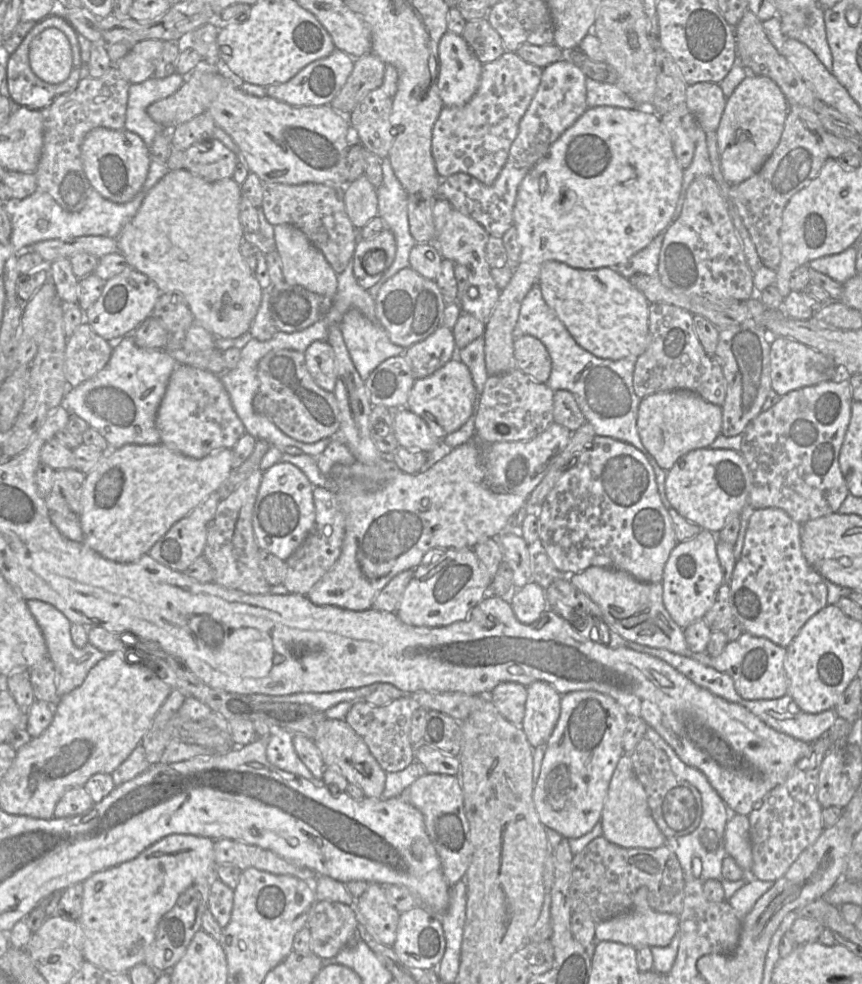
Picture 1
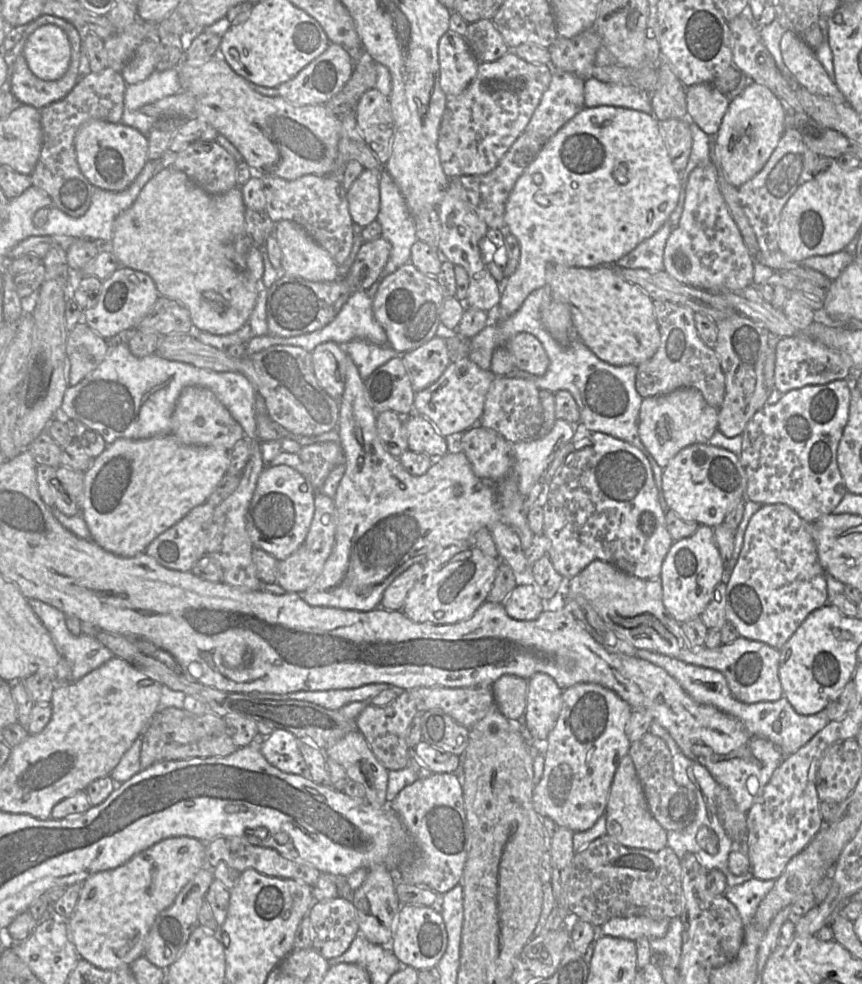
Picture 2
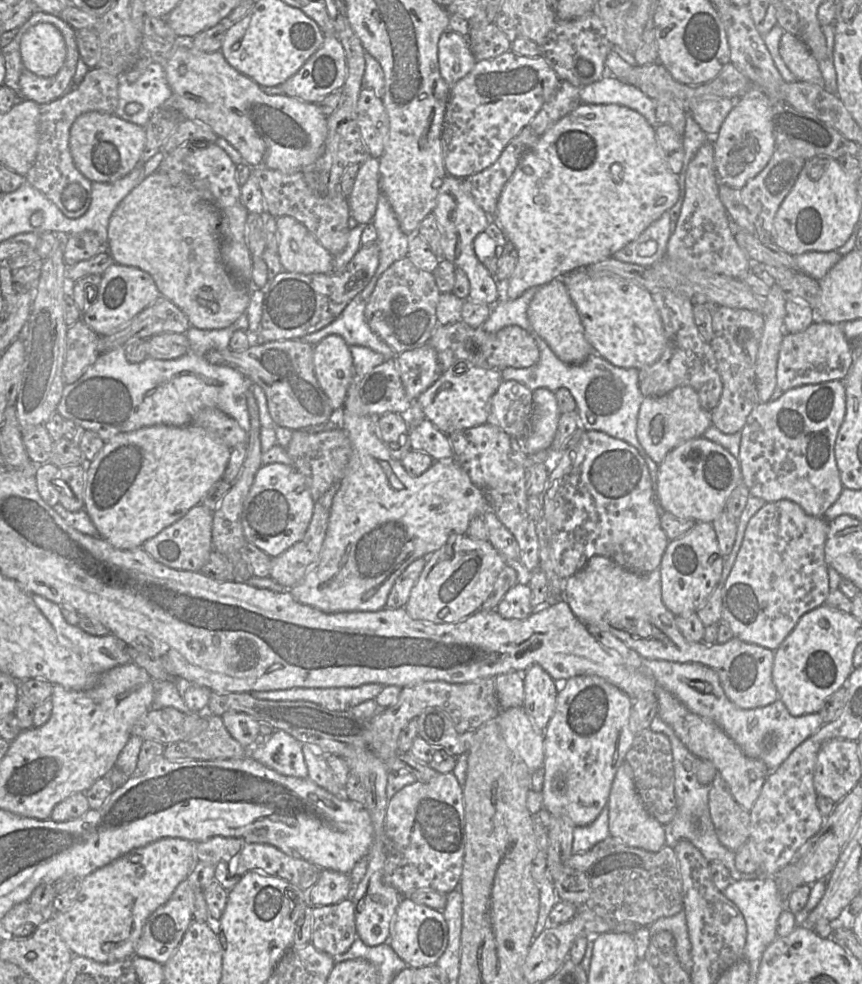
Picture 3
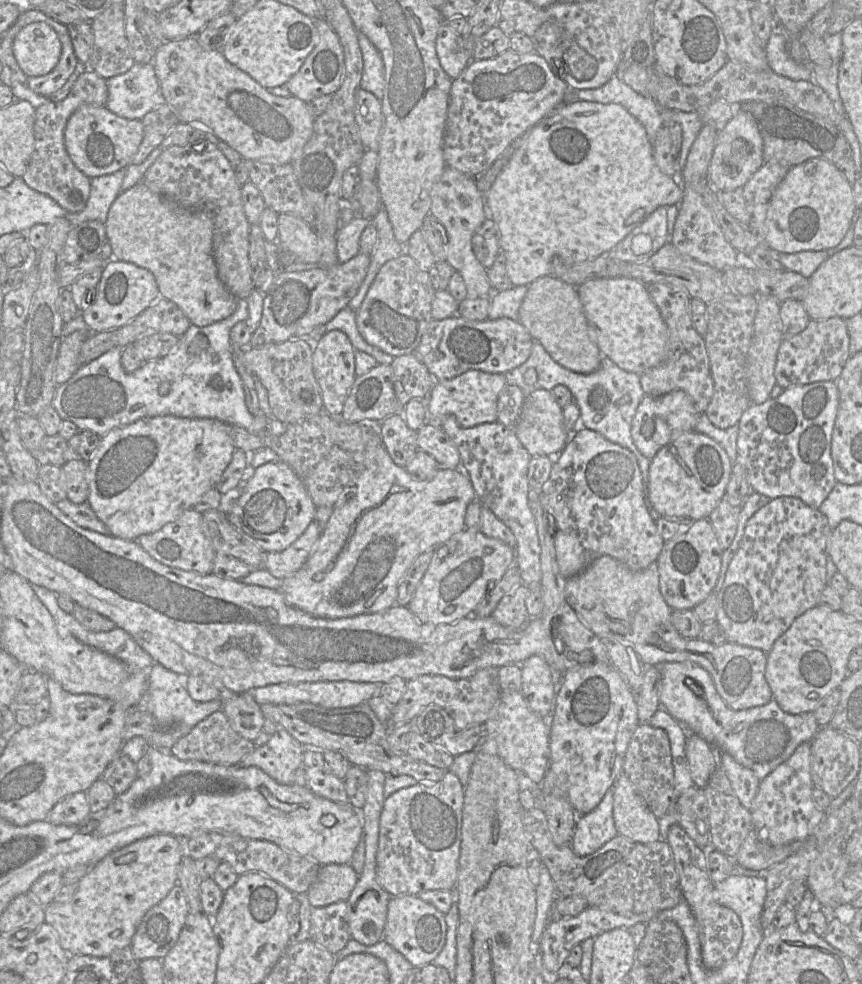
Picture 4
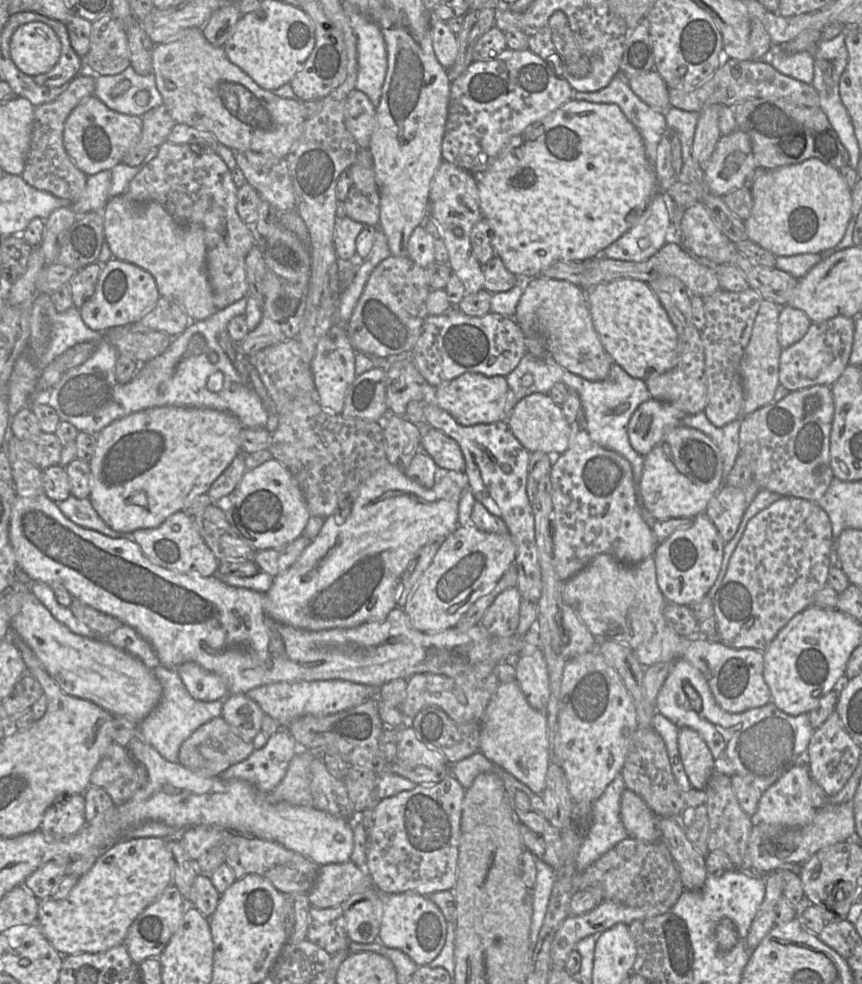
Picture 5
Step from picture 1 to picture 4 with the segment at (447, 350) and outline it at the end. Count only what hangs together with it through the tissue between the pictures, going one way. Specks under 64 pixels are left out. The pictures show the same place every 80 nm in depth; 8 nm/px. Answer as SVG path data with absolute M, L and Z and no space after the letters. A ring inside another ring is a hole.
M415 353L395 357L390 364L393 388L402 408L412 399L427 399L435 378Z

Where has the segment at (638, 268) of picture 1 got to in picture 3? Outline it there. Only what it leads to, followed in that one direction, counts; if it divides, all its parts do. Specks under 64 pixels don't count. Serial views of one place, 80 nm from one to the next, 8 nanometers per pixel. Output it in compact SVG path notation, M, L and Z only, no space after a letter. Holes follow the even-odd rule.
M665 211L635 240L615 252L612 258L625 263L651 267L666 255L670 236L670 214L669 211Z

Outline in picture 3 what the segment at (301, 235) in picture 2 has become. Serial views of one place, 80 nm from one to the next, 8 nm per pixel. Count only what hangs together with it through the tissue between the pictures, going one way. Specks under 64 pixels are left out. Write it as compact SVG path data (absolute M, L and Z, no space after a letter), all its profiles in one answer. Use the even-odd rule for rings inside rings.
M292 216L276 218L278 255L283 270L302 274L334 271L334 256Z

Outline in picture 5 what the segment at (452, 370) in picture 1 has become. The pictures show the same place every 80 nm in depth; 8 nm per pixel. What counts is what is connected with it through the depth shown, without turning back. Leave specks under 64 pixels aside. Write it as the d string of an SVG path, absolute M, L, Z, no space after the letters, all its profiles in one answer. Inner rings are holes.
M468 372L435 388L435 404L451 414L462 426L507 421L505 405L509 387L504 376L487 377Z

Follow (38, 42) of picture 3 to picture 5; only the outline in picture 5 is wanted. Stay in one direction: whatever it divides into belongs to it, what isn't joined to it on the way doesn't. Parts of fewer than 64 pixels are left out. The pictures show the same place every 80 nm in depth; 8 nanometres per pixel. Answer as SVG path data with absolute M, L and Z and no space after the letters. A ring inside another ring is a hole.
M42 22L19 26L10 41L10 56L17 68L30 77L49 72L58 62L61 43L56 32Z

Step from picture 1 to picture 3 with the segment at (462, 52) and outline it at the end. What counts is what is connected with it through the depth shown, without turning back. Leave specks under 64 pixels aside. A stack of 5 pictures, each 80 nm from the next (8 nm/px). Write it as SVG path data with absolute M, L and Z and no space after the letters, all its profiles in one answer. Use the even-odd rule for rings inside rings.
M450 27L441 34L438 42L438 61L442 78L449 86L466 76L474 67L475 59L467 36Z

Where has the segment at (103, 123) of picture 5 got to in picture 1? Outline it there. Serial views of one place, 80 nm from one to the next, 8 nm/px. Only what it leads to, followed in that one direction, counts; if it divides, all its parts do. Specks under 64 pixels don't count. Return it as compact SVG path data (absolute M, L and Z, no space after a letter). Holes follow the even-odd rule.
M97 127L87 133L81 145L81 159L89 182L115 203L126 203L140 191L148 175L150 156L150 149L141 137L126 129Z

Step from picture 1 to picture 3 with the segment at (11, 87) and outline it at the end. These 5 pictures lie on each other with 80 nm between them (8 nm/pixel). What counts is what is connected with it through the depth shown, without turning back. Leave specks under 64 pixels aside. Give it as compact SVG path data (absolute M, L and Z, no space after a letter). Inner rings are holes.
M35 10L31 17L17 29L17 33L23 34L26 27L32 27L41 22L51 23L59 29L64 38L67 53L63 66L52 77L37 76L23 67L19 79L20 95L17 96L32 100L39 105L60 98L71 89L72 79L80 59L76 30L59 16Z

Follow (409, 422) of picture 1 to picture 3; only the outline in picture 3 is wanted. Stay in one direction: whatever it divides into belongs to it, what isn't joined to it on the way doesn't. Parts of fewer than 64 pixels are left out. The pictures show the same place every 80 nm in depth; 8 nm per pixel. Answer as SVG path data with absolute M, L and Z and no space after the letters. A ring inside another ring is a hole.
M425 418L409 431L411 449L429 454L434 461L454 459L454 453L447 434L440 431Z

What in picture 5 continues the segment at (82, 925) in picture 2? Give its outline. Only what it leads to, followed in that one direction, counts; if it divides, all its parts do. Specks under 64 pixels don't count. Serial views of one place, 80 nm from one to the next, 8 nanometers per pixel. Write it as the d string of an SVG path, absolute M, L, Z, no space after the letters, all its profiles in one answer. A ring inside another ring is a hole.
M158 837L120 840L107 848L93 867L79 878L65 899L40 900L37 924L54 948L68 956L103 952L124 944L136 917L173 883L175 861L169 840Z

